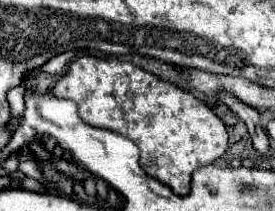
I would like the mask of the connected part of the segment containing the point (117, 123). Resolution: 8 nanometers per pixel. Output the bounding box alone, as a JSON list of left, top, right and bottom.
[51,55,227,195]

